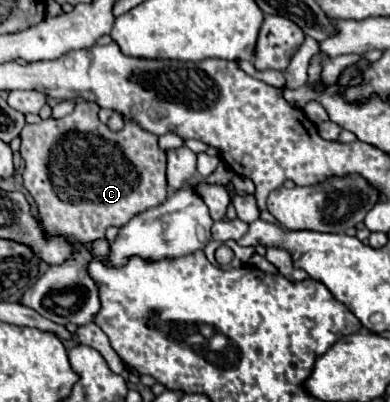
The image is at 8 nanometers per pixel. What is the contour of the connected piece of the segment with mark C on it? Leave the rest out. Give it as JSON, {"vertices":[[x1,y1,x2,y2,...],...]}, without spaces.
{"vertices":[[79,100,75,110,61,120,43,120,39,124,27,124,21,132,21,158,25,160,23,186,33,196,39,220,47,234,63,236,73,246,89,246,95,240,105,238,109,226,125,226,131,216,159,206,167,198,165,180,165,152,157,146,157,136,143,130,137,122,127,120,125,126,113,132,97,116,99,106,95,102]]}

